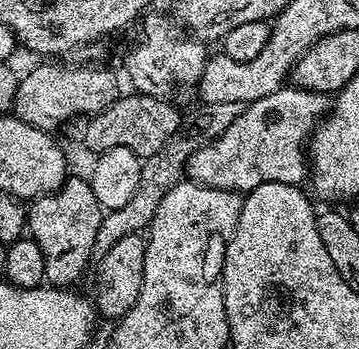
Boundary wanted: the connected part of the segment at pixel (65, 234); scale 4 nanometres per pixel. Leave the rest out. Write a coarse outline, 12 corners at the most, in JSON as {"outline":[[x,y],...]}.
{"outline":[[71,175],[29,205],[47,285],[69,289],[94,256],[104,209]]}

